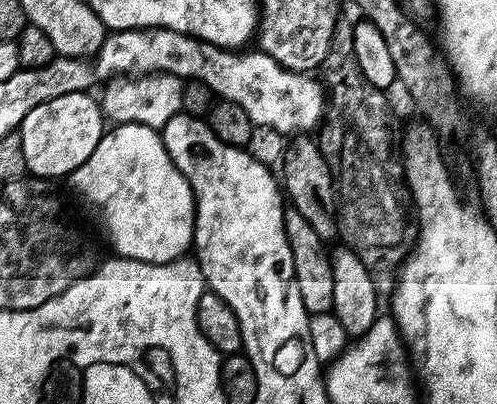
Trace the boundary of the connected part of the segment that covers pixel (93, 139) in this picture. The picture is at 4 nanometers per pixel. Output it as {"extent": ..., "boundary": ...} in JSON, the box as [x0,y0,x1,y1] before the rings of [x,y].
{"extent":[17,91,105,180],"boundary":[[[87,91],[67,93],[54,97],[30,109],[17,128],[21,137],[21,149],[25,149],[25,161],[32,176],[54,180],[54,175],[70,176],[85,161],[89,153],[97,149],[105,133],[105,116],[100,100]]]}

